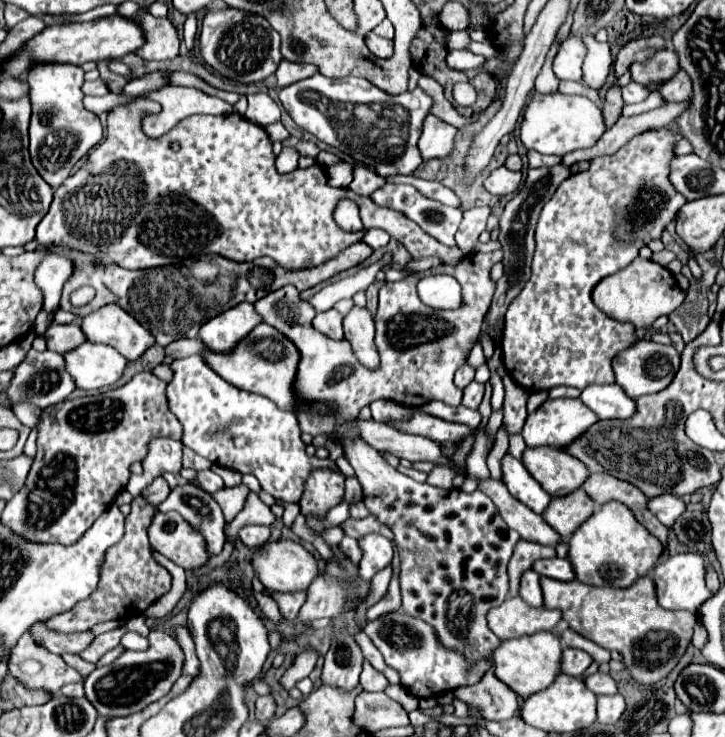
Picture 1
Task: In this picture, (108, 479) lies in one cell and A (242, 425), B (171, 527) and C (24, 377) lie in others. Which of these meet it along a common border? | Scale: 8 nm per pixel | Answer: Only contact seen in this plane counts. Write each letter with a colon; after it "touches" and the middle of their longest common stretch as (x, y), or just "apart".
A: touches (172, 412)
B: apart
C: touches (55, 404)

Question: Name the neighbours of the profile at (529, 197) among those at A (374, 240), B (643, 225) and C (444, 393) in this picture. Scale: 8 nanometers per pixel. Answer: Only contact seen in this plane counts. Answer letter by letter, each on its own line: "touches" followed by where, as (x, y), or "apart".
A: apart
B: touches (535, 246)
C: touches (490, 302)

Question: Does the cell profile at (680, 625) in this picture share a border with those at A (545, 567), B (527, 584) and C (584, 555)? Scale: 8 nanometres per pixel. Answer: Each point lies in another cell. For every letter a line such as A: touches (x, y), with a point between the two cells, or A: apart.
A: touches (557, 580)
B: touches (541, 591)
C: touches (610, 586)

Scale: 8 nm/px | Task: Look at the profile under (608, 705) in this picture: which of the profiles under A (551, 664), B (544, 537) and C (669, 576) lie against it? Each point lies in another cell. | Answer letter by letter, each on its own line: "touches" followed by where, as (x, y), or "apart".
A: apart
B: apart
C: apart

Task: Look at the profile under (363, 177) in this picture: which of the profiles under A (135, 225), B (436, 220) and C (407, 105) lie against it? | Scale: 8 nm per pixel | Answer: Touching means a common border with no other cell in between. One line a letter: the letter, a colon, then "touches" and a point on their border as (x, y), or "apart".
A: touches (357, 192)
B: touches (378, 188)
C: touches (366, 166)

